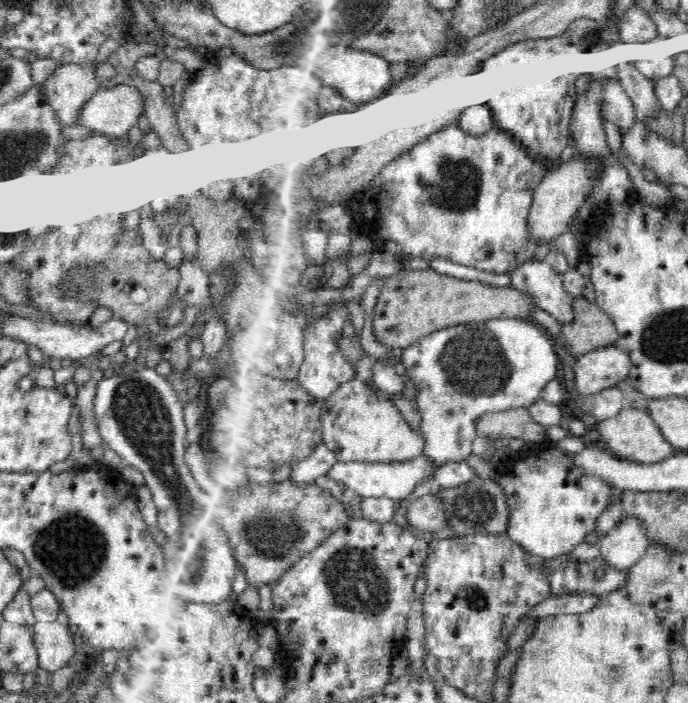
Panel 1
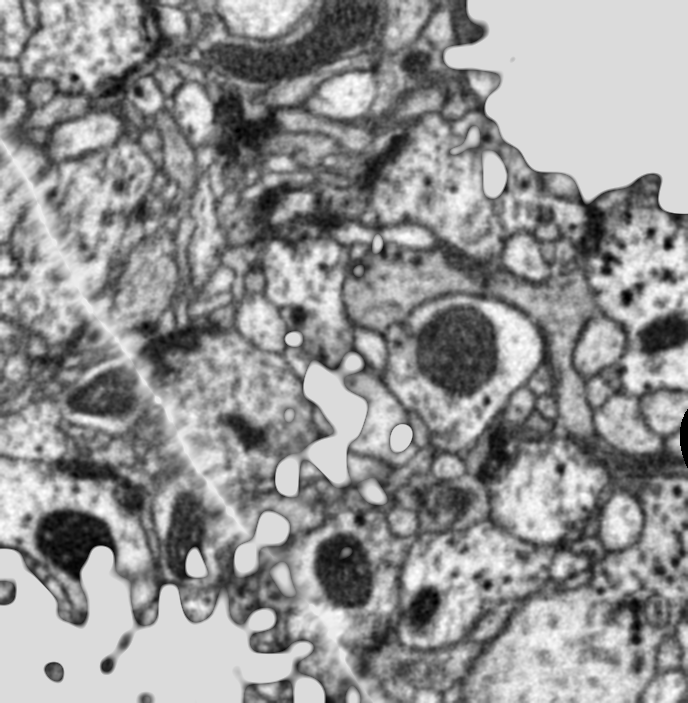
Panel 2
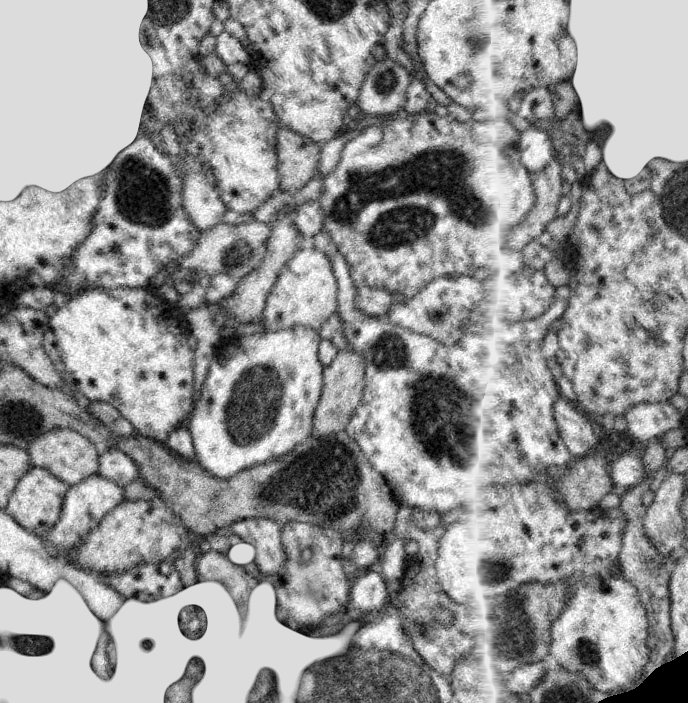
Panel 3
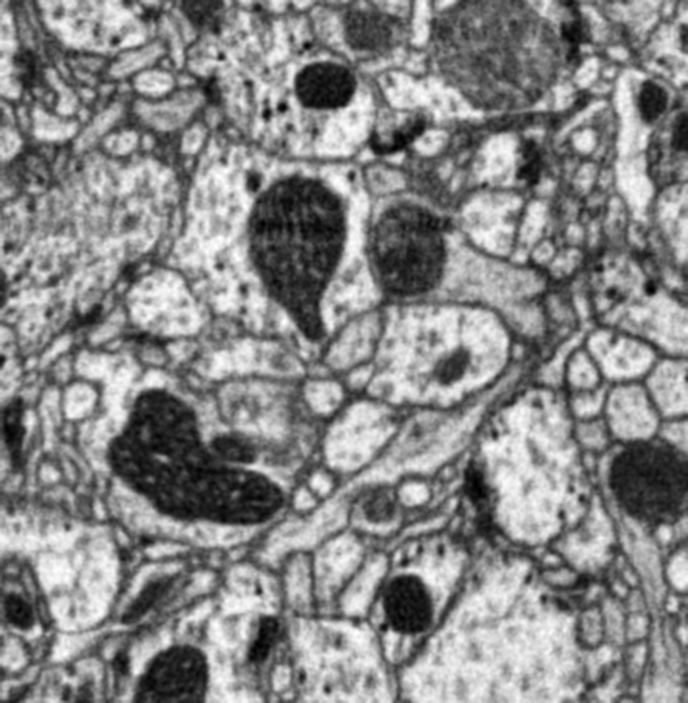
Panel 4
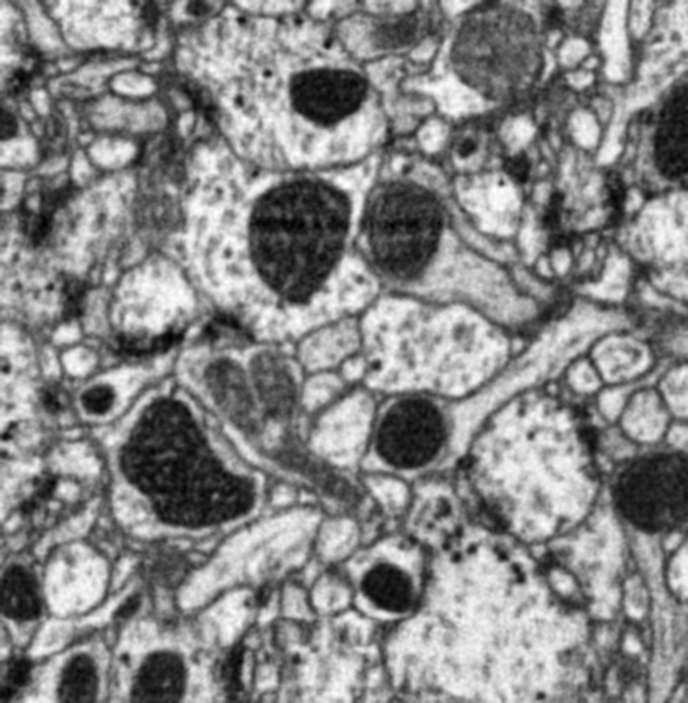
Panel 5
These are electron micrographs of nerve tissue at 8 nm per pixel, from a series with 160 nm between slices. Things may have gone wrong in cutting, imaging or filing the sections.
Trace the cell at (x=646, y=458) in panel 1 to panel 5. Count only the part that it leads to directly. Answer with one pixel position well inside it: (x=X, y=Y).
(x=646, y=419)

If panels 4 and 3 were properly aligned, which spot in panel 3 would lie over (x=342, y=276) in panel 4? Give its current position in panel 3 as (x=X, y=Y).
(x=387, y=421)

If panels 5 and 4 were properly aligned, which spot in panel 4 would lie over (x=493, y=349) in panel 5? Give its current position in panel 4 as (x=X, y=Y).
(x=490, y=346)

